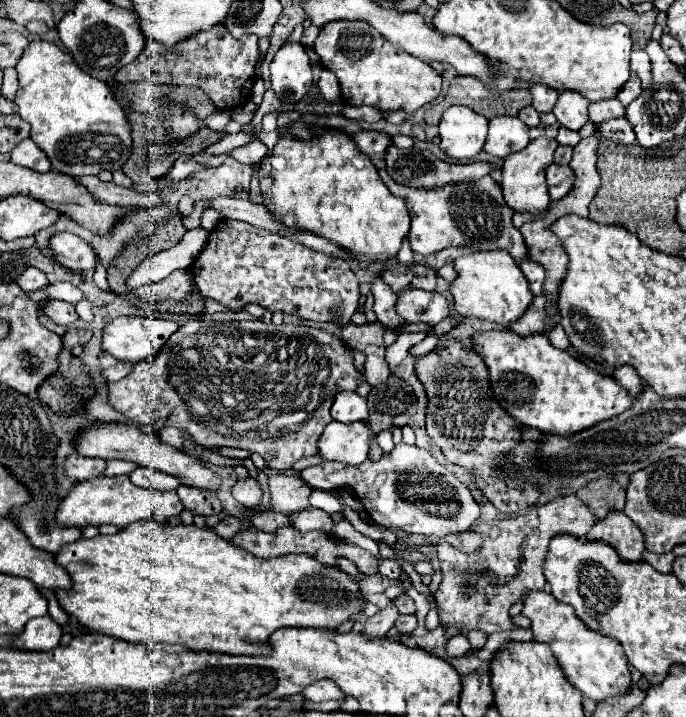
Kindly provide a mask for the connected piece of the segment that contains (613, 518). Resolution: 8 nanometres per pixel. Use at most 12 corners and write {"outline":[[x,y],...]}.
{"outline":[[609,512],[585,538],[611,544],[625,562],[645,550],[643,532]]}

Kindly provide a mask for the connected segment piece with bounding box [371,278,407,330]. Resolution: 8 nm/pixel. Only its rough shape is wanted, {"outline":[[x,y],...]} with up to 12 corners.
{"outline":[[375,278],[373,310],[385,328],[399,330],[407,322],[395,312],[395,292]]}

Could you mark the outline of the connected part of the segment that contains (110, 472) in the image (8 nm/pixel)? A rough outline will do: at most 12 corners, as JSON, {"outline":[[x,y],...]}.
{"outline":[[107,462],[103,476],[131,474],[133,462]]}

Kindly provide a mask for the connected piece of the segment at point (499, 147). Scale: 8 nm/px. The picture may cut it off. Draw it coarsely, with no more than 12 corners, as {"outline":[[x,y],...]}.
{"outline":[[515,116],[489,120],[485,152],[505,158],[529,144]]}

